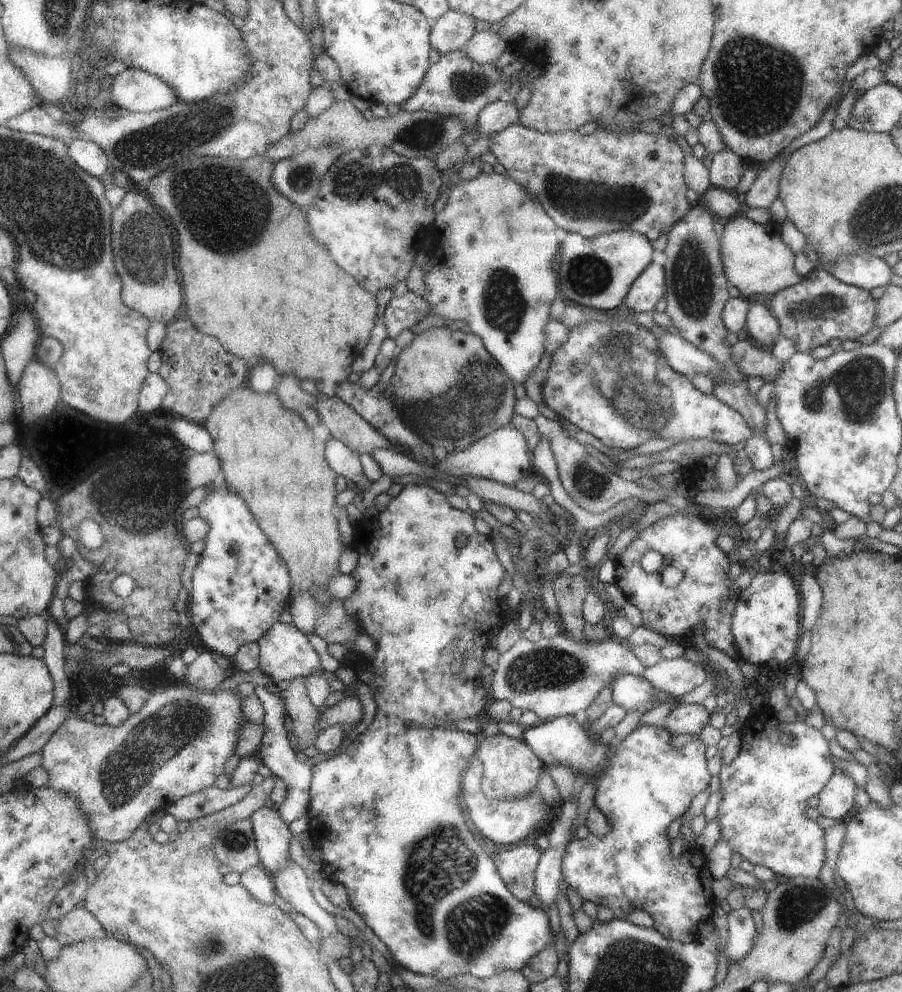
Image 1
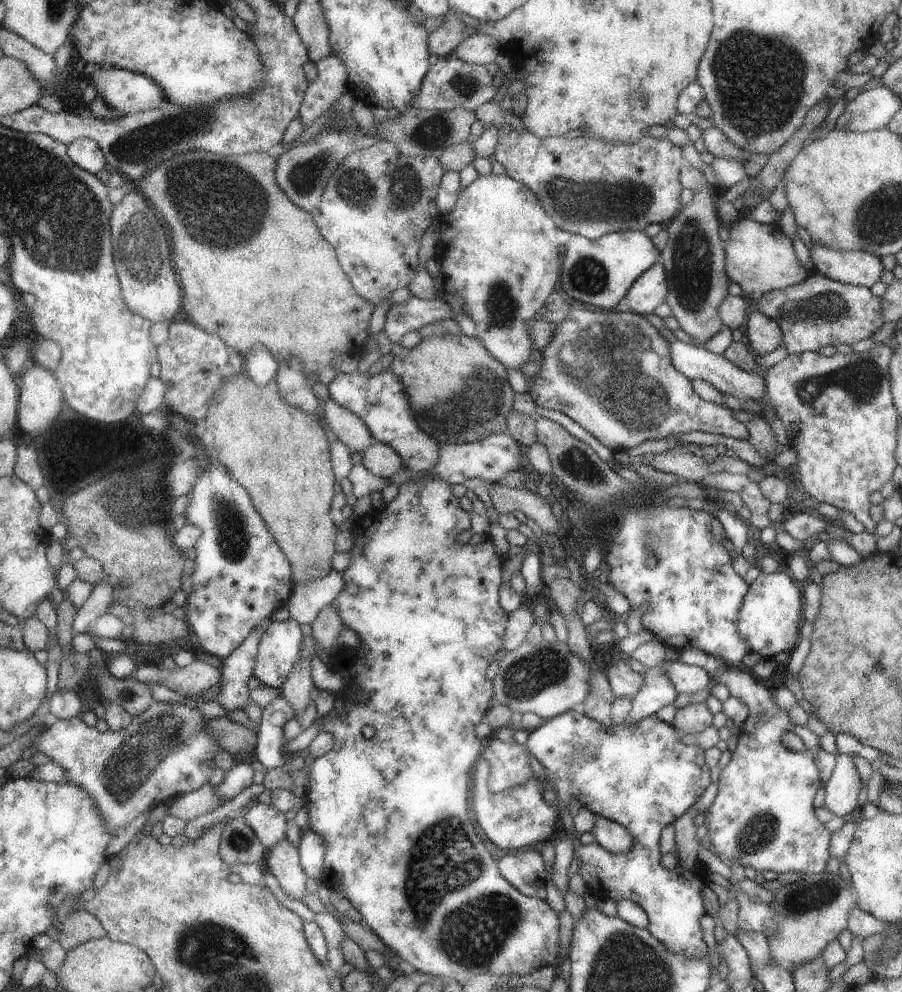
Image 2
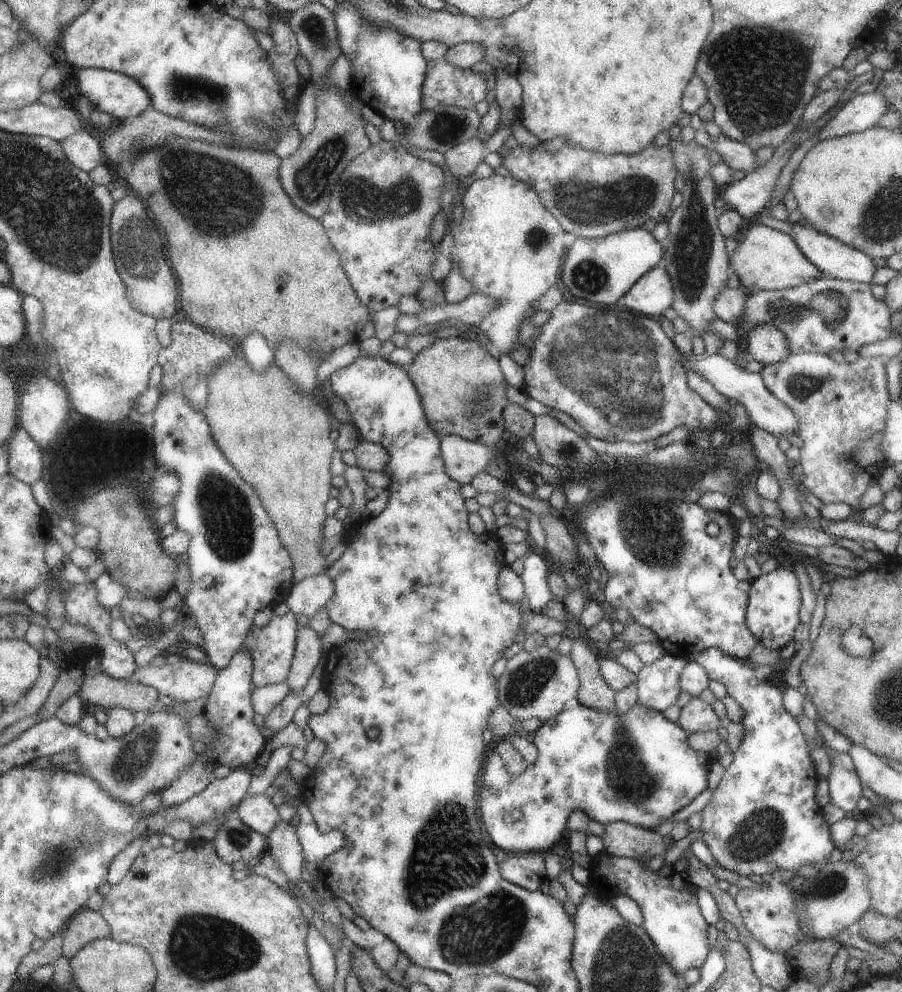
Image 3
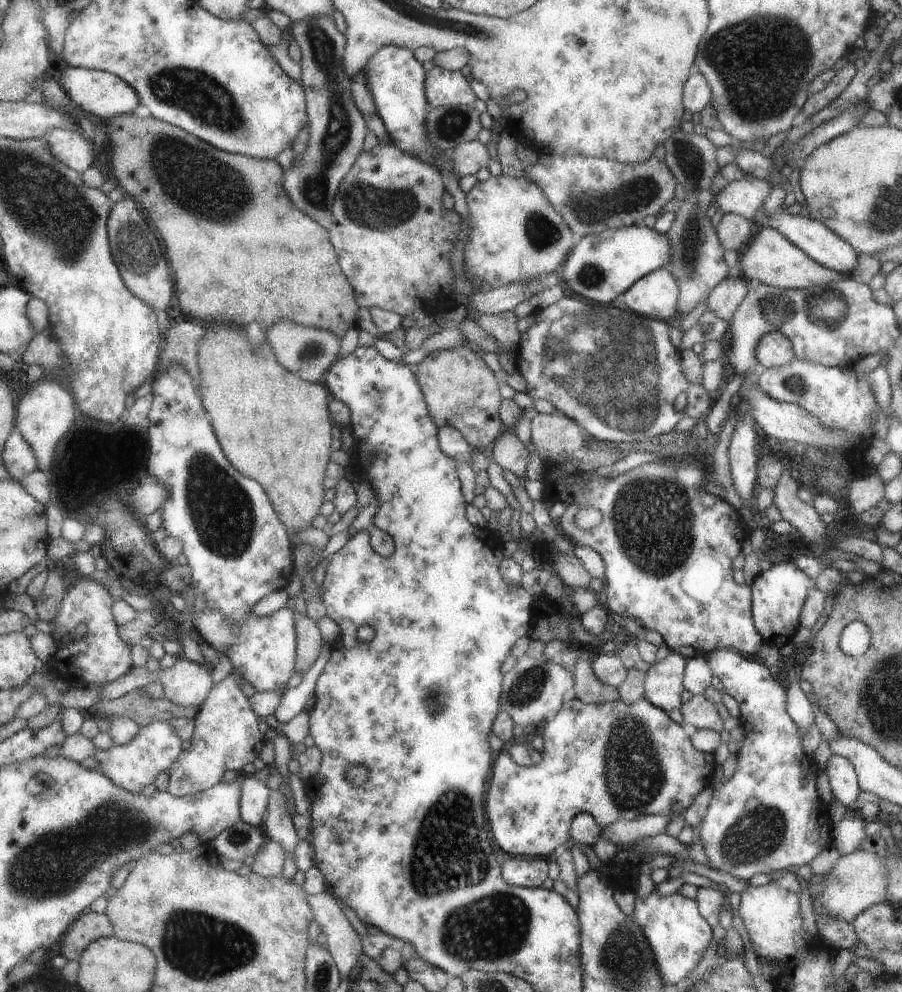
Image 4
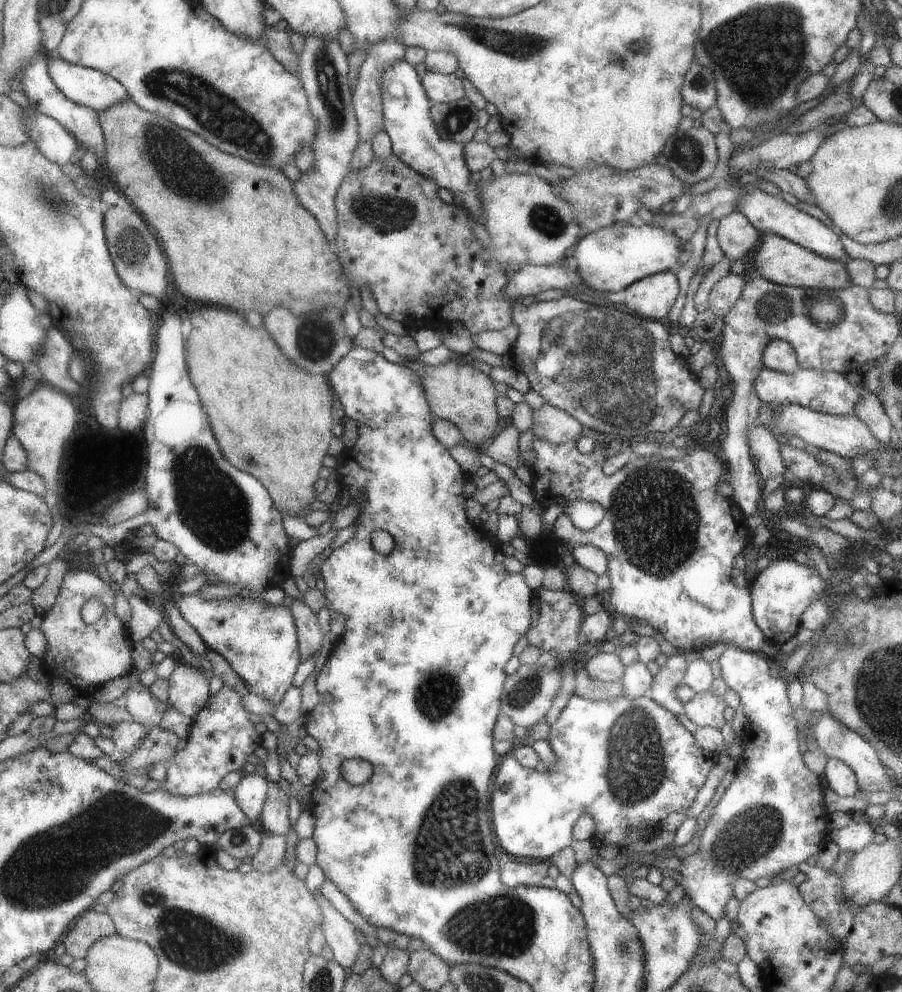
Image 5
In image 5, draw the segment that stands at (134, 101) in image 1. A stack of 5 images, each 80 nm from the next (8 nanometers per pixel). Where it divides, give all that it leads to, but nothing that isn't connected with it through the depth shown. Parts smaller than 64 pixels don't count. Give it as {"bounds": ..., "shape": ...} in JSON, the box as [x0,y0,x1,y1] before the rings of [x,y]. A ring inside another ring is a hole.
{"bounds":[48,55,130,113],"shape":[[[55,55],[48,60],[48,69],[53,82],[69,100],[98,113],[130,97],[119,79],[103,71],[76,65]]]}

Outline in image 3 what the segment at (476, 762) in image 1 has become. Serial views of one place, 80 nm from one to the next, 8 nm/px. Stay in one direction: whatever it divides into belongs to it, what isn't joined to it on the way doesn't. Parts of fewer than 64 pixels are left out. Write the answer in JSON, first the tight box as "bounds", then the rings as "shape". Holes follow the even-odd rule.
{"bounds":[478,702,713,975],"shape":[[[580,702],[572,703],[557,717],[537,728],[533,744],[538,750],[538,757],[527,766],[525,773],[511,775],[503,758],[495,751],[489,752],[478,794],[478,812],[481,812],[492,841],[509,853],[549,851],[561,840],[565,828],[568,828],[568,820],[576,810],[604,825],[623,821],[652,830],[657,820],[671,816],[706,788],[705,776],[713,760],[686,743],[688,736],[685,731],[677,722],[670,722],[660,712],[639,703],[622,713],[615,709],[600,711]],[[605,853],[598,859],[591,859],[589,885],[610,899],[621,893],[629,896],[639,907],[641,926],[653,940],[662,958],[679,975],[689,968],[698,969],[703,964],[710,947],[707,942],[708,924],[699,912],[696,895],[689,886],[681,890],[671,888],[669,876],[658,876],[656,873],[659,870],[648,874],[645,863],[649,860]]]}

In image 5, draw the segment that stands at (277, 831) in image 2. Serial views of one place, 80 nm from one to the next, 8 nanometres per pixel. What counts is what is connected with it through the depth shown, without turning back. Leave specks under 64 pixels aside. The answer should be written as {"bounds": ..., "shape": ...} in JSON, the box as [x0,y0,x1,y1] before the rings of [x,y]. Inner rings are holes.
{"bounds":[234,773,269,822],"shape":[[[249,773],[240,779],[234,790],[243,812],[254,822],[259,822],[268,795],[269,781],[261,774]]]}

